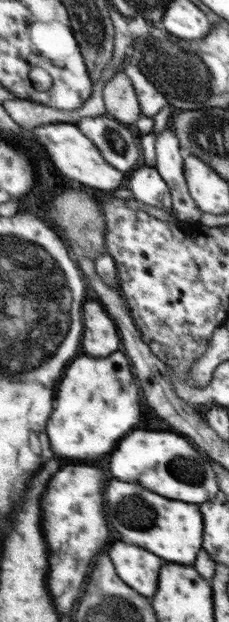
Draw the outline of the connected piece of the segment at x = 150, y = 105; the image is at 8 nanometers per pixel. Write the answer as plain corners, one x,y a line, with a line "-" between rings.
127,64
124,72
131,77
134,83
139,103
142,107
142,115
152,118
156,116
164,106
167,105
167,98
159,91
153,80
148,80
140,67
136,64

